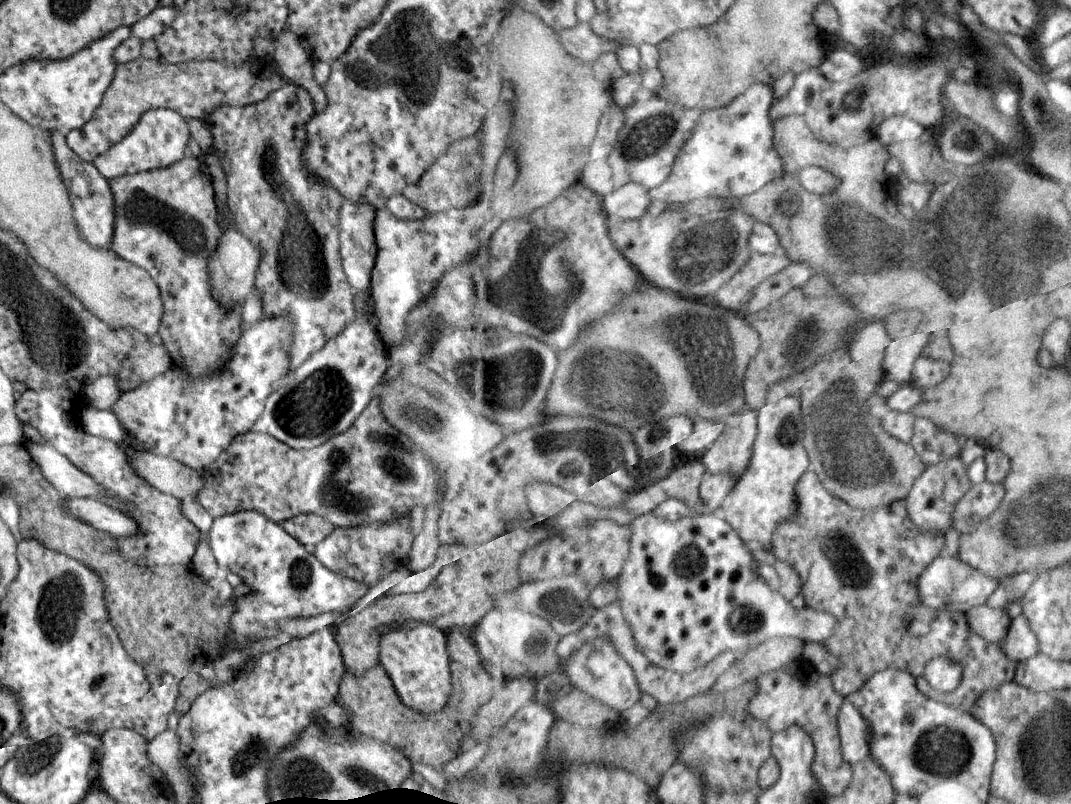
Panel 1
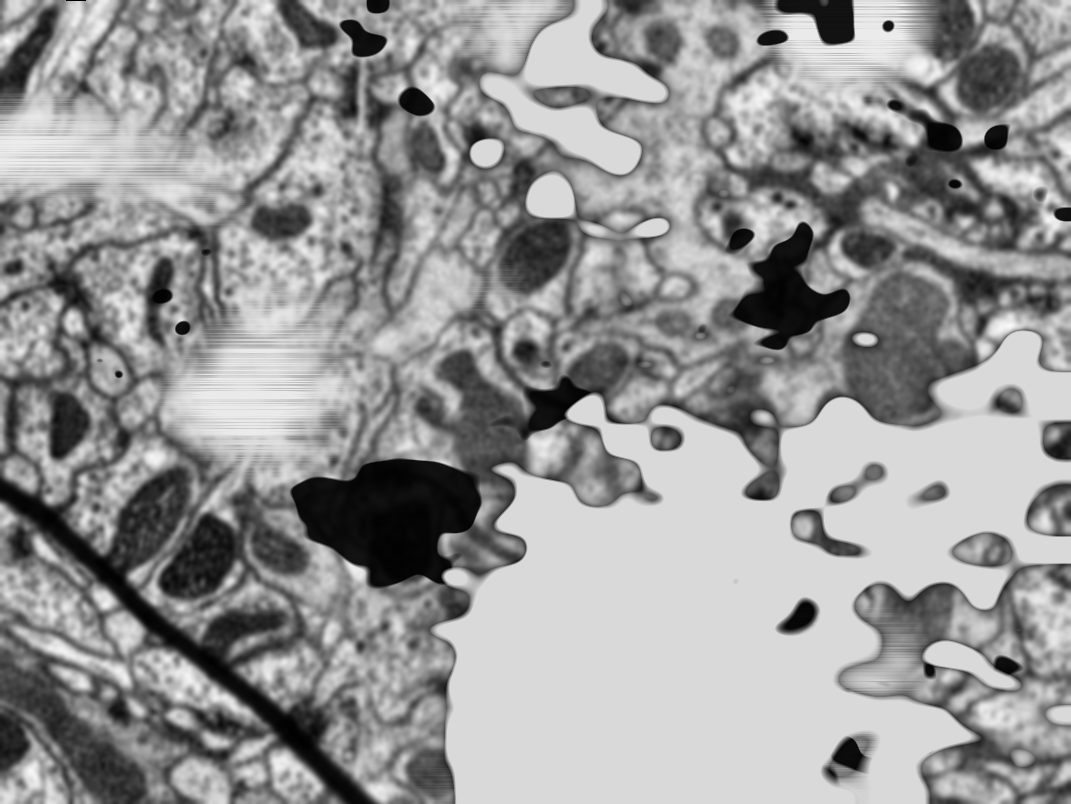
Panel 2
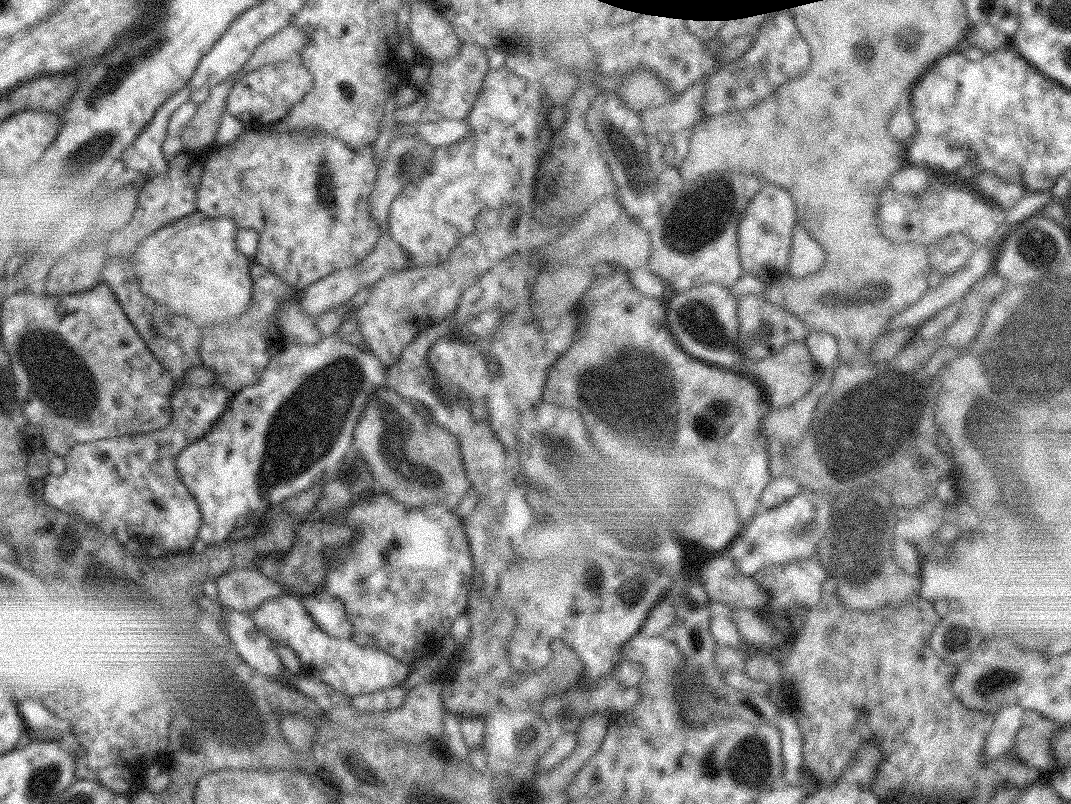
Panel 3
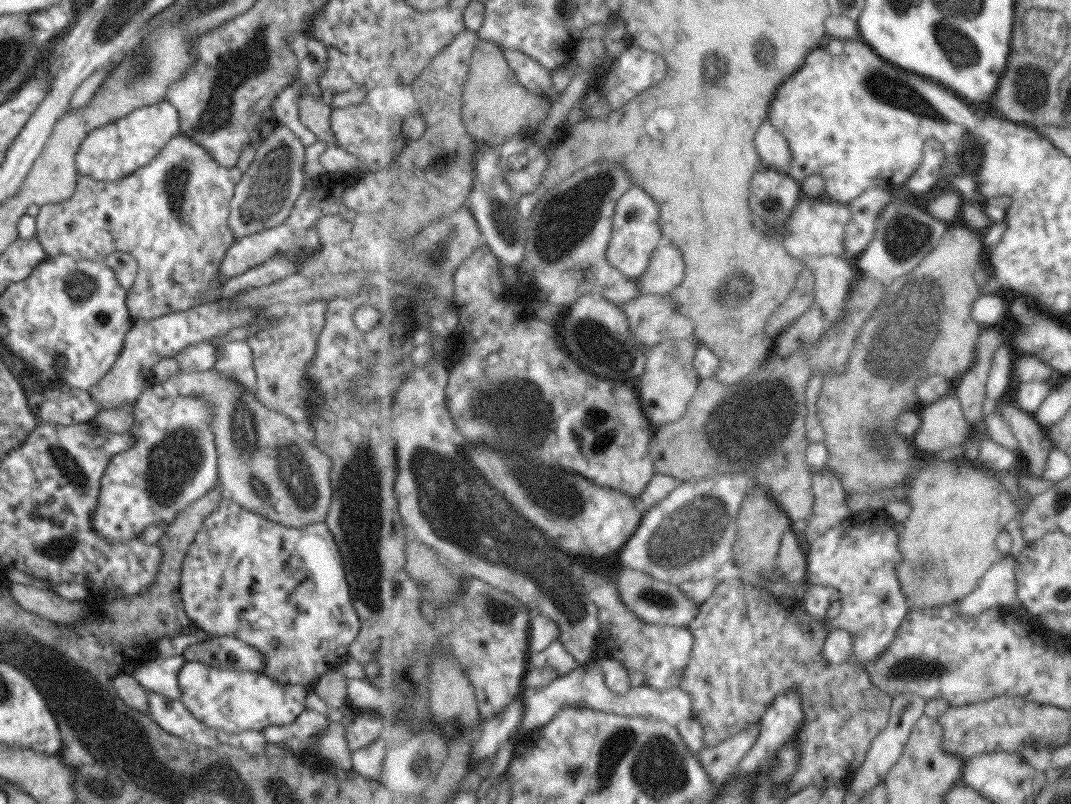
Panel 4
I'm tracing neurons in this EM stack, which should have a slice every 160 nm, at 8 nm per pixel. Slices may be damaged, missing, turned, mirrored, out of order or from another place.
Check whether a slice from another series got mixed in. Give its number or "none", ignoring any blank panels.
none

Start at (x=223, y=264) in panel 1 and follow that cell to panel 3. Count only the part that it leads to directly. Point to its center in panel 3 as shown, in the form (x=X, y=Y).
(x=322, y=295)

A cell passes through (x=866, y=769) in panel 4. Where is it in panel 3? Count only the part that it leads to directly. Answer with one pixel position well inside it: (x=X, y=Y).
(x=1002, y=740)

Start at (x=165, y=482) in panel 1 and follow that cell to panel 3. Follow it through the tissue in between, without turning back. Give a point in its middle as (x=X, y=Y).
(x=242, y=590)

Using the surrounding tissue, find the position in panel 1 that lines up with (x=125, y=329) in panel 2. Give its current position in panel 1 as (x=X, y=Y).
(x=248, y=170)

